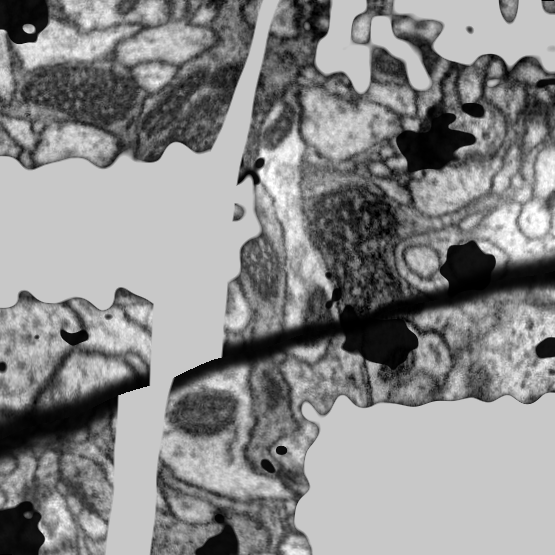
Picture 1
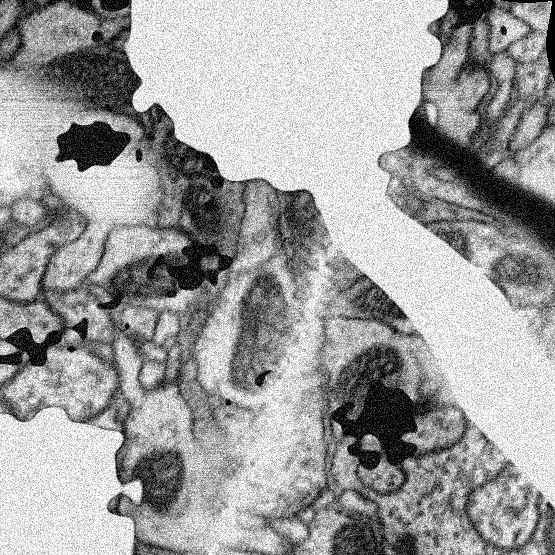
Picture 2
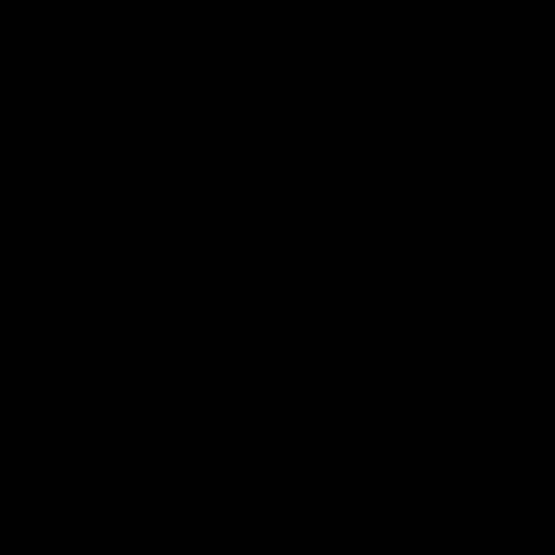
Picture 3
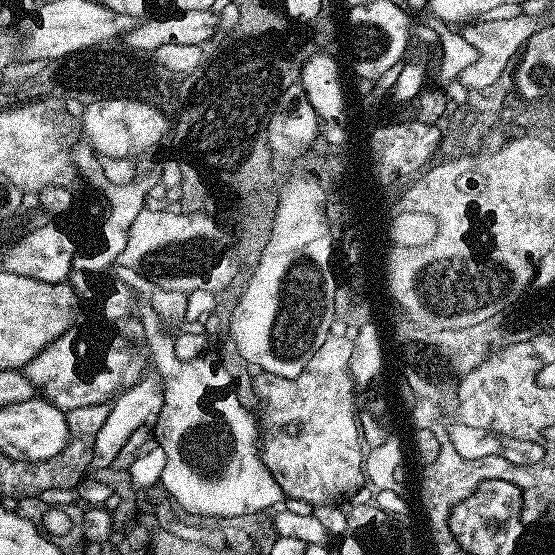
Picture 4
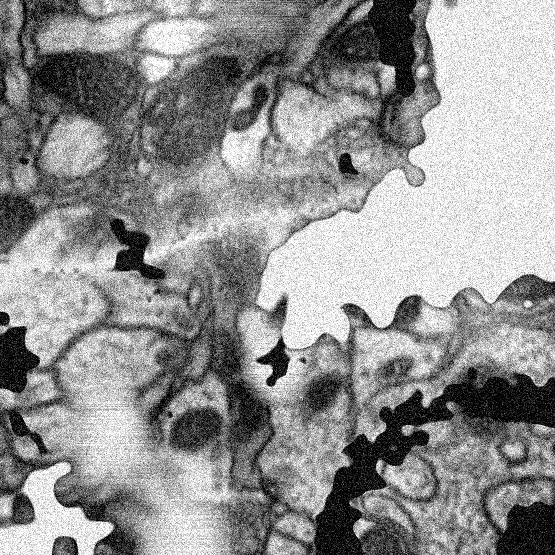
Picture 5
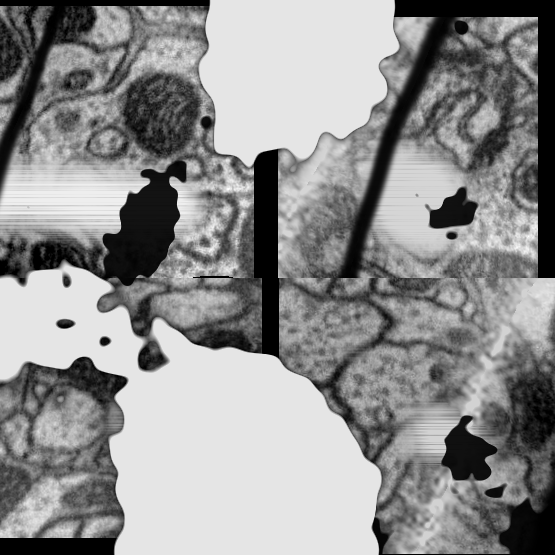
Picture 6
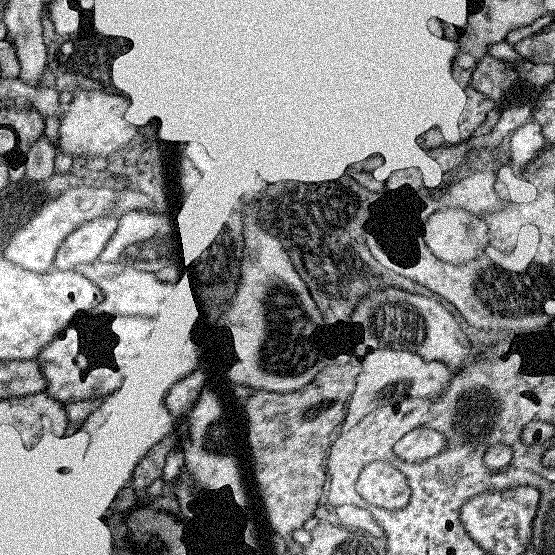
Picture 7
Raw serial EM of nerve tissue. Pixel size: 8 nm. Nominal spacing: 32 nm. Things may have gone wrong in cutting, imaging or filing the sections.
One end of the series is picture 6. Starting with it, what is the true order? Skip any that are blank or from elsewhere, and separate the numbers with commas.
6, 5, 7, 1, 2, 4

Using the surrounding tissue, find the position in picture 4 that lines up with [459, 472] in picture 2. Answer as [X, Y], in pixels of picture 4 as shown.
[437, 487]

